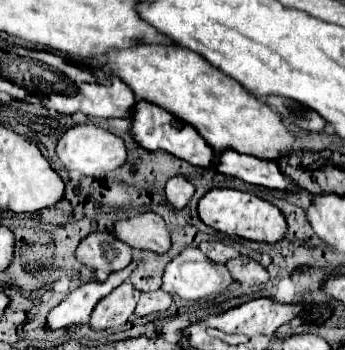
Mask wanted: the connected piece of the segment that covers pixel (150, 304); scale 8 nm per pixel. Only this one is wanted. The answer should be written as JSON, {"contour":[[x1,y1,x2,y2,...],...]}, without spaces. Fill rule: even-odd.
{"contour":[[155,290,155,292,143,292,139,296,139,302,137,302,137,308,135,308,135,316,141,318,141,316,147,316,147,314,153,314,153,312,163,312,171,306,173,298,171,294,163,292,163,290]]}

